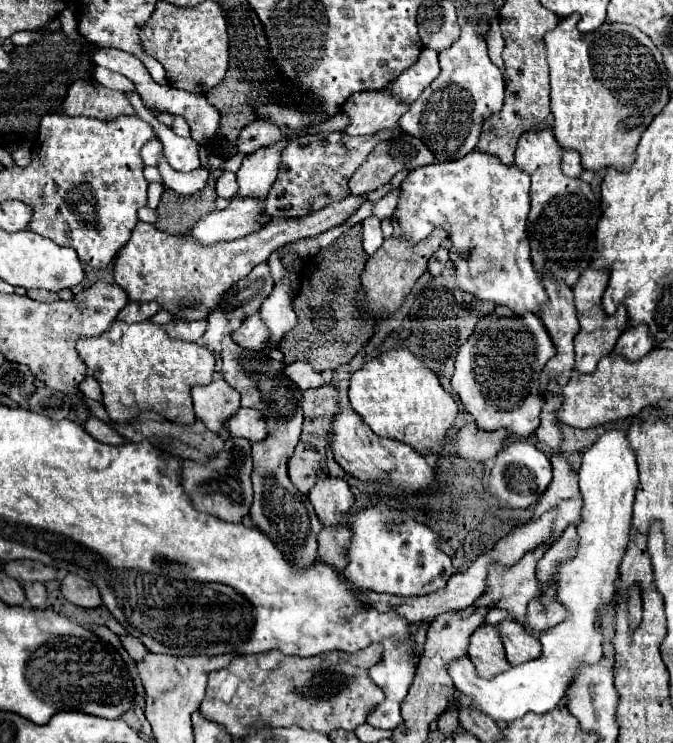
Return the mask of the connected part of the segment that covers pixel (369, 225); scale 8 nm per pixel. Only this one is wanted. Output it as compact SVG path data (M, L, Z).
M370 216L362 220L362 246L368 256L372 256L380 246L382 246L382 230L380 230L380 220Z

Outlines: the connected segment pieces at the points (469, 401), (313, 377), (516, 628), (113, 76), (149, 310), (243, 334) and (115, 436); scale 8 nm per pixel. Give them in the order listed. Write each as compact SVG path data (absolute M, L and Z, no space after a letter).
M496 306L478 320L474 334L458 350L452 388L482 430L492 432L506 428L518 438L528 438L536 432L544 406L538 376L554 354L556 348L552 346L552 338L548 338L540 316L532 312L516 316L510 308Z
M292 362L284 368L284 374L288 374L288 378L296 382L300 390L320 388L326 382L326 378L320 372L316 372L308 362Z
M502 620L500 624L496 624L496 628L500 630L504 648L506 648L506 658L512 666L524 664L528 660L534 660L540 656L540 640L530 636L522 624L518 624L516 620Z
M96 66L94 78L96 78L102 86L106 86L106 88L122 90L122 92L136 92L136 90L134 90L134 84L132 84L126 76L120 76L118 72L112 72L112 70L102 68L102 66Z
M128 302L120 314L116 316L116 320L122 320L126 324L132 324L132 322L142 322L142 320L148 320L150 316L154 316L154 312L160 310L160 304L156 302L148 302L148 304L142 304L142 302Z
M252 314L242 322L240 330L232 334L232 340L236 340L236 344L246 350L262 350L266 348L266 342L268 342L268 330L264 328L264 322L260 320L260 316Z
M92 416L92 418L84 424L84 428L90 432L90 436L94 436L96 440L100 440L100 442L104 442L104 444L124 444L124 442L128 442L128 440L124 440L112 426L100 422L96 416Z

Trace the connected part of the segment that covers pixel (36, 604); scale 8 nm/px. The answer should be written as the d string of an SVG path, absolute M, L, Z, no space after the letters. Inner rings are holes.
M30 582L30 584L24 584L24 592L26 592L28 604L30 604L32 608L46 608L48 592L46 592L44 584L38 584L38 582Z

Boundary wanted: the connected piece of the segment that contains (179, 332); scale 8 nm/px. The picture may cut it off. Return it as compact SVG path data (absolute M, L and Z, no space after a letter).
M172 320L168 322L166 326L162 326L166 330L166 334L170 338L176 338L176 340L194 340L198 342L206 330L206 320L198 320L198 322L182 322L182 320Z

